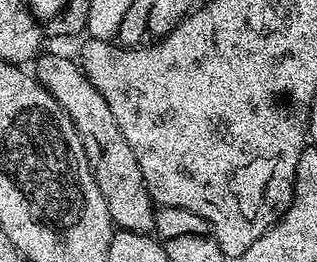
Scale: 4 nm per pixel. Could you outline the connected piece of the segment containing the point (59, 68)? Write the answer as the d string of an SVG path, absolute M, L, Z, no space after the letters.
M39 54L33 60L32 74L42 84L42 88L66 110L72 125L76 125L81 133L96 185L100 185L100 193L104 193L104 202L108 204L110 222L123 231L153 232L156 204L140 173L140 161L136 161L132 145L124 141L124 133L120 133L120 125L116 125L112 109L108 109L108 101L104 101L104 97L94 88L92 81L88 81L75 60L73 63L66 55L46 54Z

